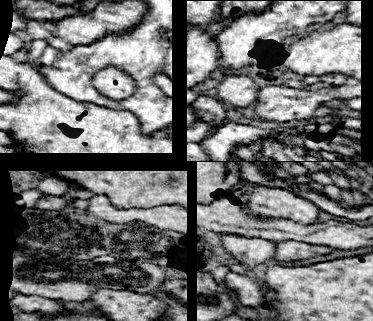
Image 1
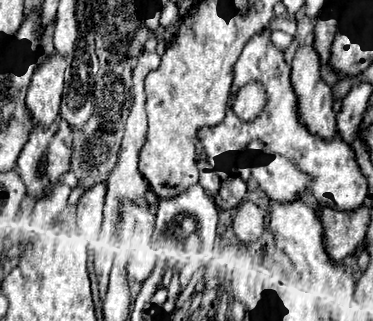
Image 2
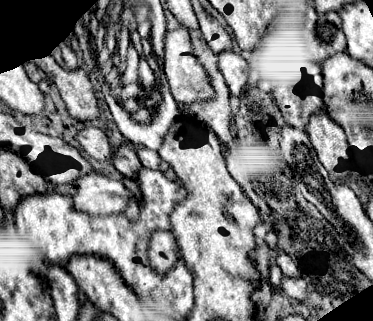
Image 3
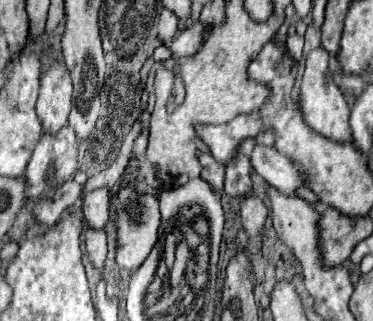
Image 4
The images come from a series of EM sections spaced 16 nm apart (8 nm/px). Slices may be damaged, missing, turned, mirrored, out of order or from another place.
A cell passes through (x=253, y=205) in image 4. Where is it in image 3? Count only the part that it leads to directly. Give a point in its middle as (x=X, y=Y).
(x=92, y=140)

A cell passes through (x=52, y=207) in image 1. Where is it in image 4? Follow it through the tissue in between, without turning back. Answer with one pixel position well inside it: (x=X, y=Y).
(x=170, y=20)

